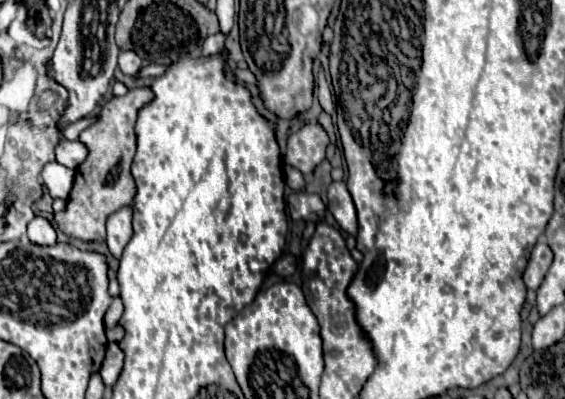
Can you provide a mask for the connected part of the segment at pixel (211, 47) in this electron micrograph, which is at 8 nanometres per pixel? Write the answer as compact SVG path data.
M221 32L211 35L206 39L205 46L202 45L201 53L205 56L217 53L224 45L225 39L226 37Z

